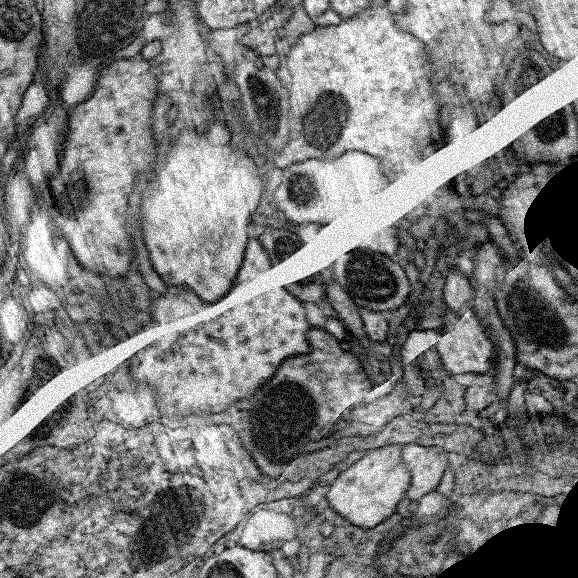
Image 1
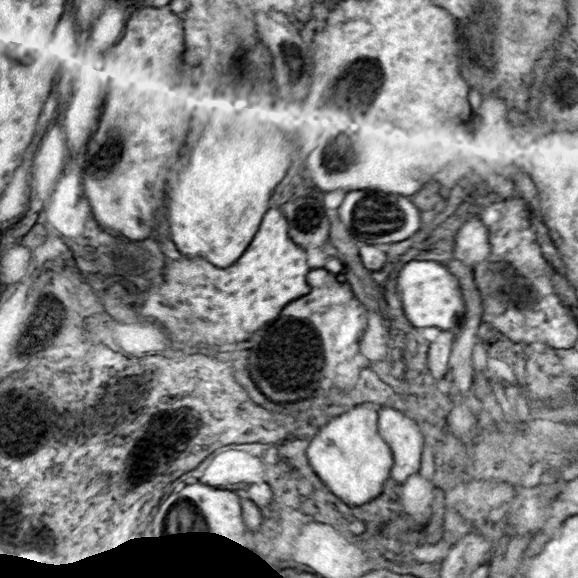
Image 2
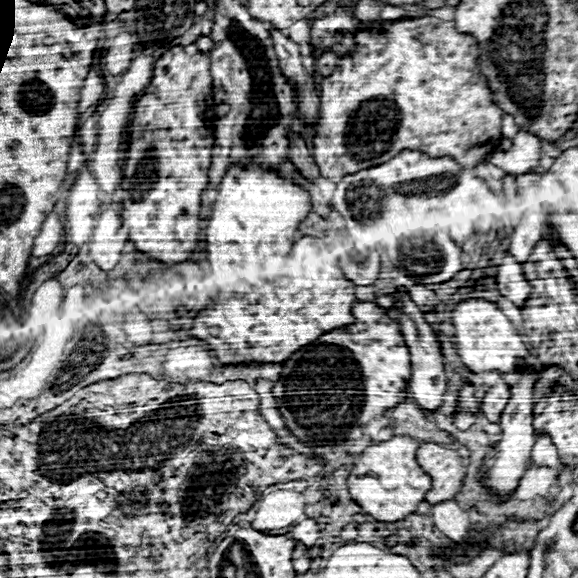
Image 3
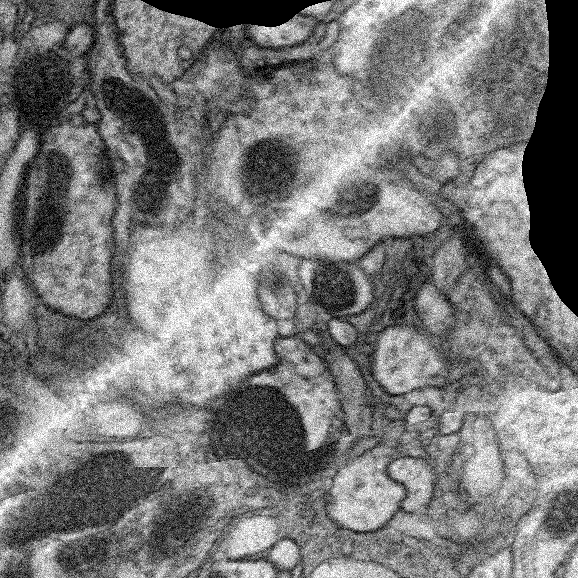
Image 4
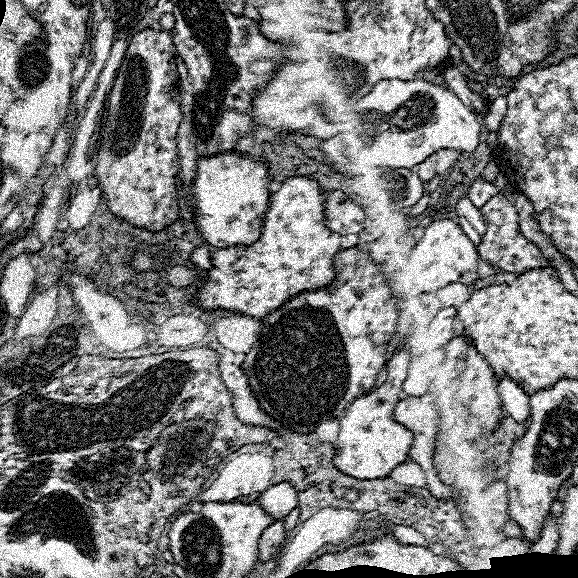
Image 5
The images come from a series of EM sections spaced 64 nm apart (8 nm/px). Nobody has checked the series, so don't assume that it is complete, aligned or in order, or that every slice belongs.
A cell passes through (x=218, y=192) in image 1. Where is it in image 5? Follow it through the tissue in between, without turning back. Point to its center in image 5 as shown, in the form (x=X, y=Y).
(x=229, y=194)

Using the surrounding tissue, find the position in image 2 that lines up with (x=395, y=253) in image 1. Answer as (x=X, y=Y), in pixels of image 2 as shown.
(x=414, y=193)

